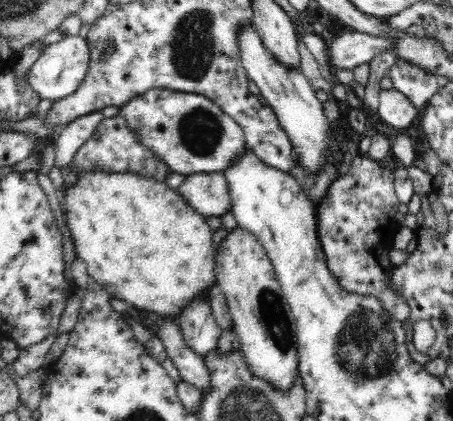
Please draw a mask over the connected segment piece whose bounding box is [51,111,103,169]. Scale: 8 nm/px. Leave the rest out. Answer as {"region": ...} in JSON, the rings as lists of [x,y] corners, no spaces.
{"region":[[[101,111],[81,116],[51,137],[55,148],[55,163],[60,169],[73,160],[78,149],[92,136],[102,119]]]}

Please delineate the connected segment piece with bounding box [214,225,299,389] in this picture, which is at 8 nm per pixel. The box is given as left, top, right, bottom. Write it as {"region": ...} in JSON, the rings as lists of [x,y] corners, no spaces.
{"region":[[[238,225],[232,230],[227,230],[215,248],[214,274],[217,289],[226,295],[236,338],[241,342],[239,350],[242,351],[248,367],[254,375],[270,381],[280,389],[287,389],[295,379],[295,372],[298,371],[297,324],[291,306],[283,296],[274,265],[258,237]]]}

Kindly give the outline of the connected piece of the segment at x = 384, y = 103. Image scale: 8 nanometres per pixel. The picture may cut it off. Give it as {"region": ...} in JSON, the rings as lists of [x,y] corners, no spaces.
{"region":[[[380,90],[376,112],[378,120],[399,128],[408,128],[418,114],[418,107],[398,90]]]}

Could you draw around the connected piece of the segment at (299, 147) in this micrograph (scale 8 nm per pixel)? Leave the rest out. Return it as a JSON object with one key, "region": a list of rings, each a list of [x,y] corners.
{"region":[[[251,23],[240,26],[236,38],[241,65],[247,76],[256,83],[260,93],[269,102],[280,126],[289,136],[302,167],[313,173],[323,165],[329,155],[325,152],[328,123],[321,105],[323,97],[313,90],[300,67],[294,65],[286,67],[278,62]]]}

